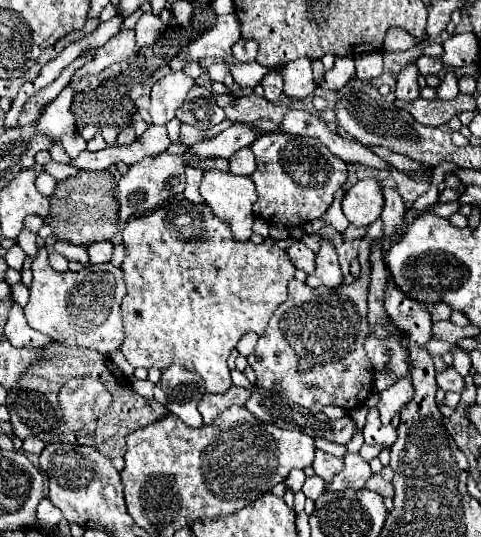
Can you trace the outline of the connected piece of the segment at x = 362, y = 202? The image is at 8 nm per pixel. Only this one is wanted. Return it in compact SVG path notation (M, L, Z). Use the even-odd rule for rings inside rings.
M377 179L357 181L343 197L343 213L349 223L361 227L379 219L383 209L383 193Z

